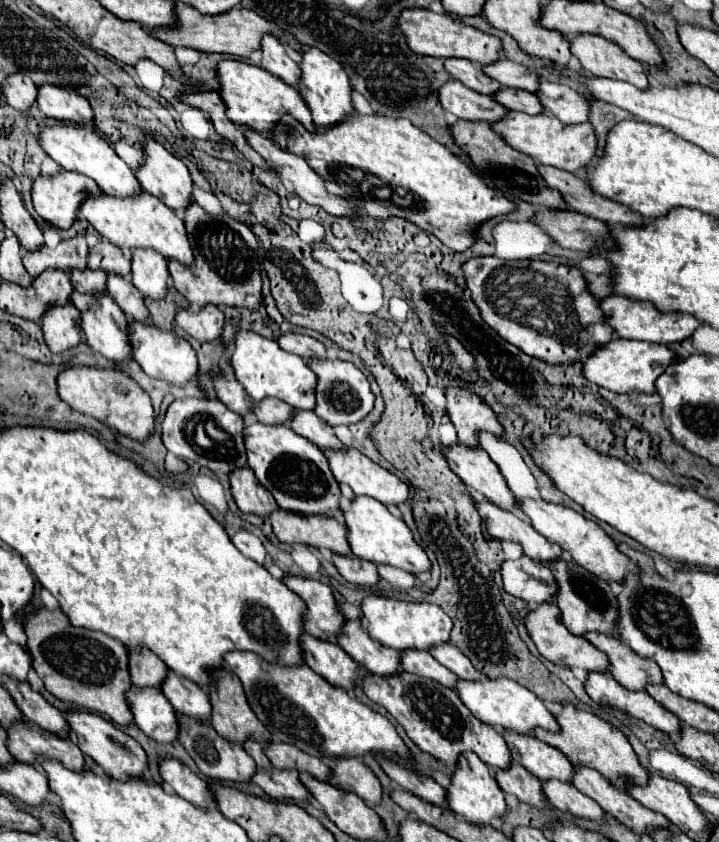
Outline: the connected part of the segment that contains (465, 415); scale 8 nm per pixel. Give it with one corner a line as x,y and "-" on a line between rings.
448,386
444,394
446,394
446,412
462,444
478,446
474,438
476,430
488,430
496,436
502,432
496,414
476,392

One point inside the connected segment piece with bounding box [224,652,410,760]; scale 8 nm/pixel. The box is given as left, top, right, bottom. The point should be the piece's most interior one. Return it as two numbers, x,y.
297,706

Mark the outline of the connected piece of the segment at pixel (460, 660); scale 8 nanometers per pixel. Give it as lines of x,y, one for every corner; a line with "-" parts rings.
438,644
434,648
430,648
430,654
442,664
446,666
448,670
452,670
458,678
464,678
464,680
478,680
482,678
474,666
468,662
468,658
452,644

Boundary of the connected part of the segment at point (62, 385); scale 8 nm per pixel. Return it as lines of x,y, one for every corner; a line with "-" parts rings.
72,366
58,374
58,396
68,402
74,410
98,418
106,426
126,434
138,442
146,440
154,426
154,410
150,396
124,372
118,368
92,368
92,366

